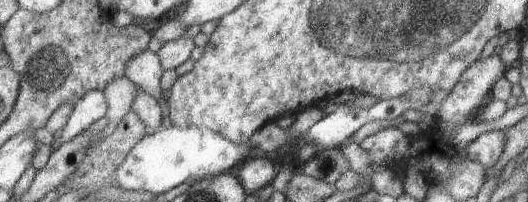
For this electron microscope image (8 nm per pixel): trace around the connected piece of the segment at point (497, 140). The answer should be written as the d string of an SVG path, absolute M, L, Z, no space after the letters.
M491 131L473 140L466 148L467 158L483 167L492 166L501 157L506 139L502 131Z

